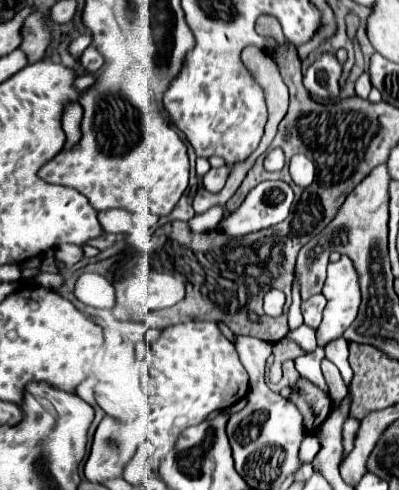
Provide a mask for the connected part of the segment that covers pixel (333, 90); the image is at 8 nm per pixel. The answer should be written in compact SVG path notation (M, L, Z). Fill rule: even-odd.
M323 53L305 69L303 85L315 97L337 99L341 71L343 71L343 65L337 61L337 57L331 53Z

